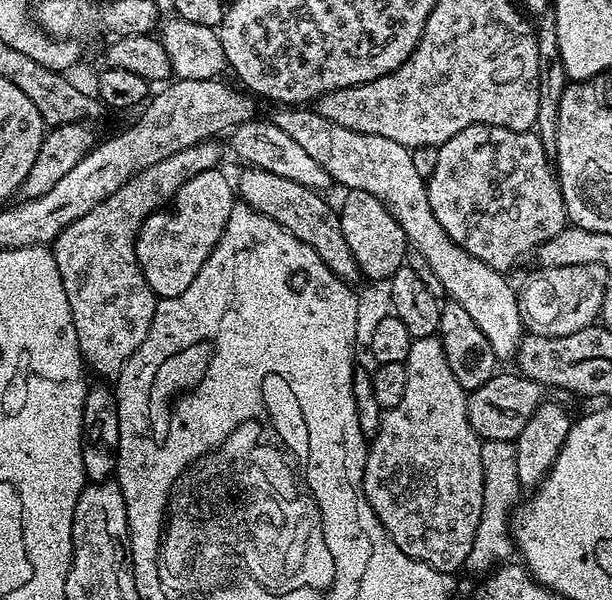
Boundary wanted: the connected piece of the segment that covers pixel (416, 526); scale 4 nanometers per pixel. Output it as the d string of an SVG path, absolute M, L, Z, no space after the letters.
M433 335L431 337L421 337L412 339L408 350L408 356L404 363L407 374L407 384L401 402L395 407L386 409L381 416L381 427L378 435L375 436L371 445L368 447L365 456L365 495L375 512L375 516L383 524L383 528L391 536L391 540L399 549L409 558L419 560L439 572L453 576L456 570L464 567L467 556L473 547L475 540L475 528L479 526L479 516L483 508L483 460L481 459L482 439L478 438L477 433L471 428L467 420L466 400L467 392L462 388L454 373L451 372L447 364L445 353L443 352L440 337Z

